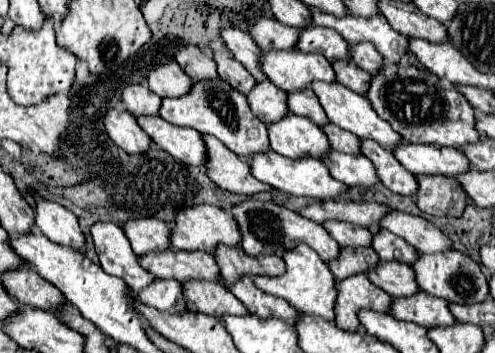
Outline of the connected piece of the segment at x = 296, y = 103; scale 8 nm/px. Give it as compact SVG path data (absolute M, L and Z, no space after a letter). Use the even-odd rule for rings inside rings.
M309 86L303 90L297 90L297 92L287 92L287 108L293 114L301 114L301 116L311 118L317 126L321 122L327 122L325 110L317 102L317 96L313 94L313 90Z

